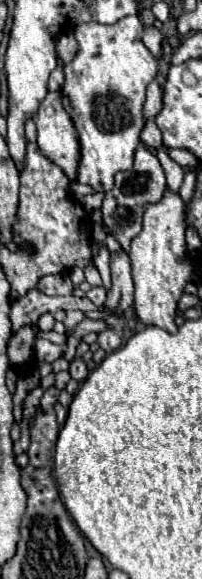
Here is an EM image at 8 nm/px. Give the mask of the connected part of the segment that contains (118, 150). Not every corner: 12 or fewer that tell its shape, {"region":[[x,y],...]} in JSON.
{"region":[[139,16],[75,28],[77,182],[131,170],[157,58]]}

